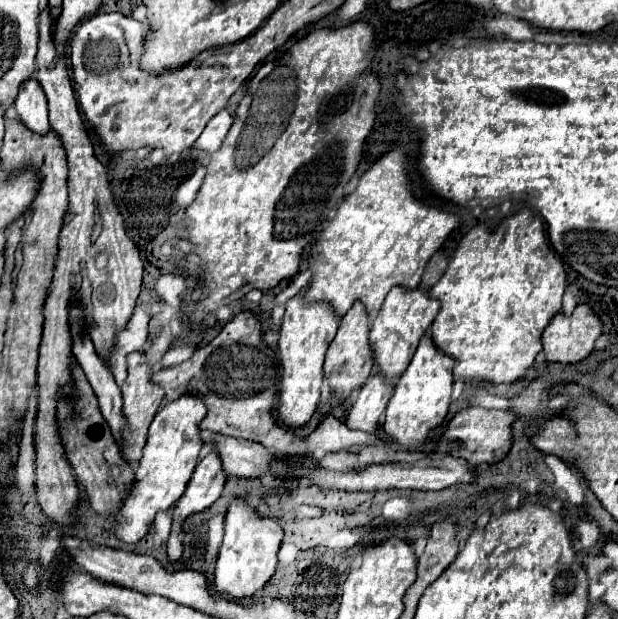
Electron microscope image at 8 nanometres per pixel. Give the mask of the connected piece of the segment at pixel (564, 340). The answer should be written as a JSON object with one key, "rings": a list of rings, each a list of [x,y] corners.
{"rings":[[[588,303],[576,305],[572,315],[556,313],[548,323],[542,345],[548,361],[576,363],[588,357],[602,333],[602,319]]]}

